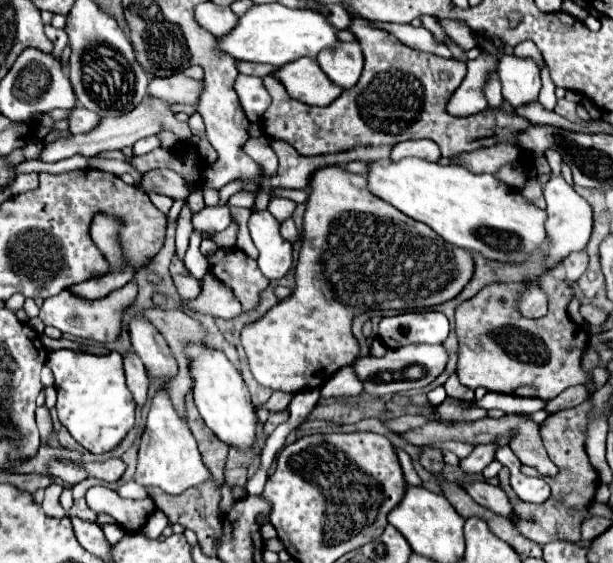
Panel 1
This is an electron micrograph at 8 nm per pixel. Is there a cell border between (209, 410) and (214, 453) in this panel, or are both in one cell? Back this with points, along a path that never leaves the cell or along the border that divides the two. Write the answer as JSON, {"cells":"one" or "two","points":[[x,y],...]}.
{"cells":"two","points":[[191,391],[193,391],[193,399],[199,415],[206,423],[206,426],[229,447]]}

